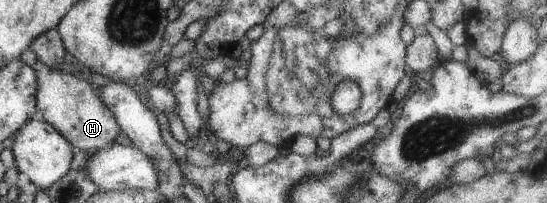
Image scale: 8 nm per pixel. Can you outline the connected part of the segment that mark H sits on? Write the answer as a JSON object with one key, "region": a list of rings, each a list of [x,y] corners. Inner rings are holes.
{"region":[[[42,61],[31,66],[37,76],[36,104],[42,118],[51,124],[74,147],[88,150],[102,150],[114,144],[121,132],[112,111],[101,97],[98,86],[78,79],[64,68],[49,67]]]}

